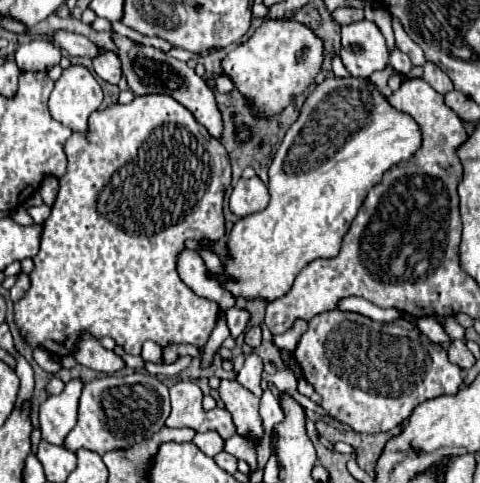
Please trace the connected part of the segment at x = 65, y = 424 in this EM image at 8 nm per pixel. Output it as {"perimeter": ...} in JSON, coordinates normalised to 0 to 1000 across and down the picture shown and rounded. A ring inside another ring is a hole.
{"perimeter":[[[148,785],[123,818],[98,822],[81,843],[81,884],[94,913],[110,921],[131,921],[140,896],[160,876],[160,834],[169,818],[173,789]]]}

